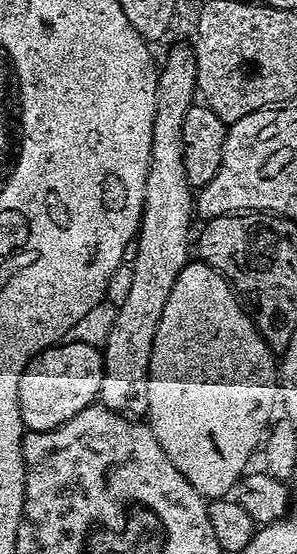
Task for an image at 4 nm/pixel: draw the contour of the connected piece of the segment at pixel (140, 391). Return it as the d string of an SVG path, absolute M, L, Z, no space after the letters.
M189 45L174 46L166 54L166 63L161 63L158 70L158 87L155 94L155 112L151 120L150 165L146 169L146 183L142 192L142 220L138 224L136 241L132 246L134 262L130 266L132 284L128 288L128 296L117 303L111 330L104 343L102 352L102 379L98 389L101 405L107 406L123 416L142 416L146 412L146 382L150 379L150 348L154 343L154 329L168 300L168 292L188 261L186 255L186 225L192 214L192 187L186 179L186 169L182 159L182 141L180 140L180 124L184 120L184 112L195 101L196 64Z

